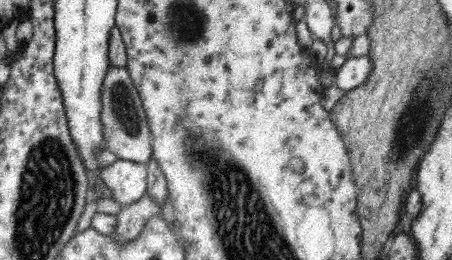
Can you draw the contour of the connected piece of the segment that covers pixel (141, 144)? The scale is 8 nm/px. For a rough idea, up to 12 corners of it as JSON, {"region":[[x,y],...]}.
{"region":[[124,67],[101,81],[103,145],[118,159],[148,163],[152,139]]}

